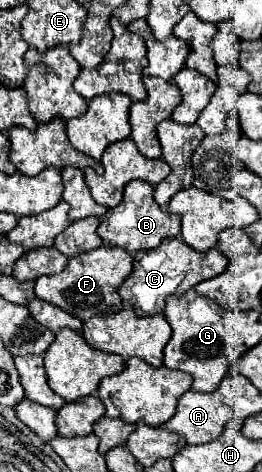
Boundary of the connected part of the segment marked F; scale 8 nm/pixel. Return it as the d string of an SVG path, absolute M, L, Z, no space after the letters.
M101 245L99 249L71 257L61 273L39 277L35 291L39 299L61 307L63 311L79 317L81 321L87 321L95 315L123 309L123 299L119 297L117 289L123 283L123 279L127 279L131 269L133 269L133 259L123 247Z

